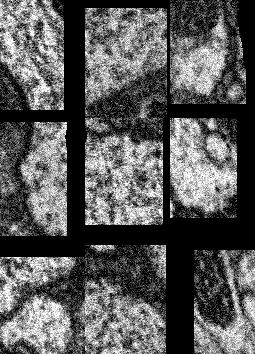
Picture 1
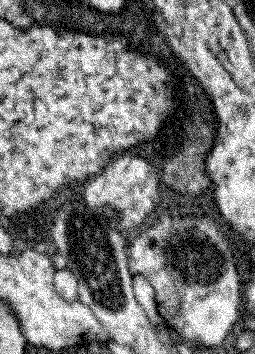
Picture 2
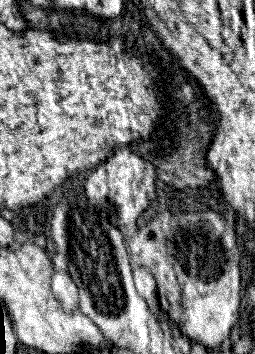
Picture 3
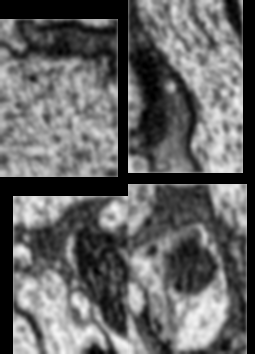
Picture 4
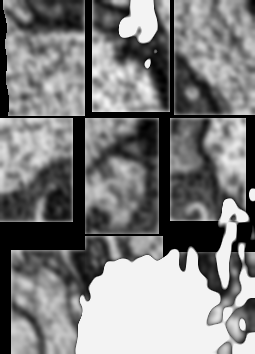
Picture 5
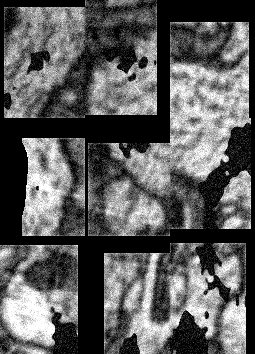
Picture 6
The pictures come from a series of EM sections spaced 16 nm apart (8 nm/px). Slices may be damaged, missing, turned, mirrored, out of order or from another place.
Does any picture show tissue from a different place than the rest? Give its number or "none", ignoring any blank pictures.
none

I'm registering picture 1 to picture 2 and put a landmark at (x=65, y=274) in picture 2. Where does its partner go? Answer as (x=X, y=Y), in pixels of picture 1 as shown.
(x=216, y=138)

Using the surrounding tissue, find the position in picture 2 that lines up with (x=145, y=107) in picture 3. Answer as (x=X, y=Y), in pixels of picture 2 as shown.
(x=151, y=106)

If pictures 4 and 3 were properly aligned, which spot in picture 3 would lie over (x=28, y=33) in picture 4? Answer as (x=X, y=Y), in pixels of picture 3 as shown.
(x=25, y=11)

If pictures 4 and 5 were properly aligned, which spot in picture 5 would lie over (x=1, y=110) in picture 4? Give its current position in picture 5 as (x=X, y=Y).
(x=16, y=89)

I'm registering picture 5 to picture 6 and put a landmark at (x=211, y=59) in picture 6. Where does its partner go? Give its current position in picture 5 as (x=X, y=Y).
(x=43, y=23)

